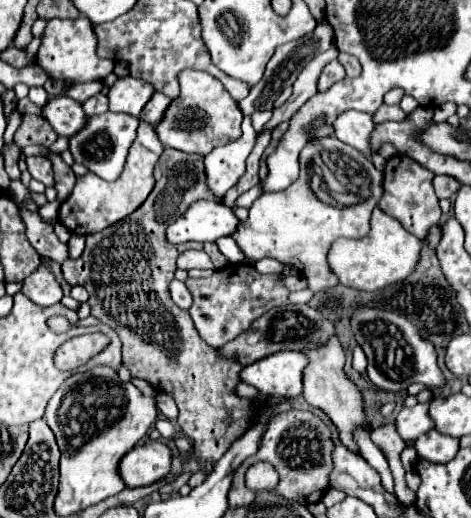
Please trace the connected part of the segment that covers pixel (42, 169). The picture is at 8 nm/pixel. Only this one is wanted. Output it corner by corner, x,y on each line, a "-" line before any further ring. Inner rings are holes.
30,156
30,158
26,158
26,164
28,164
28,172
32,174
32,178
36,178
38,182
42,182
46,186
54,184
54,180
52,180
52,164
50,164
48,158

